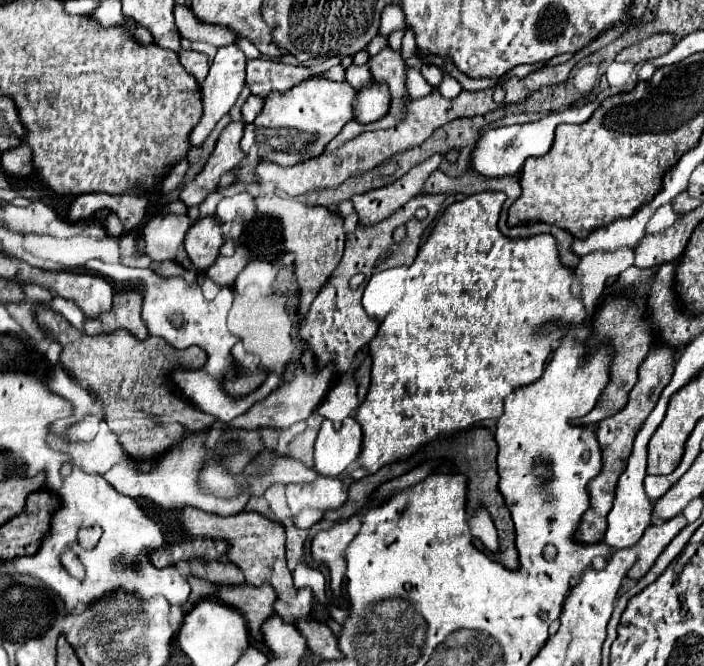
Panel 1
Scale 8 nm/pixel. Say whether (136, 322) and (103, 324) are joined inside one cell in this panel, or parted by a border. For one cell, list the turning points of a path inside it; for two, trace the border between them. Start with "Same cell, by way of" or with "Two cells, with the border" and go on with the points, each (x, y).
Same cell, by way of (120, 323)

